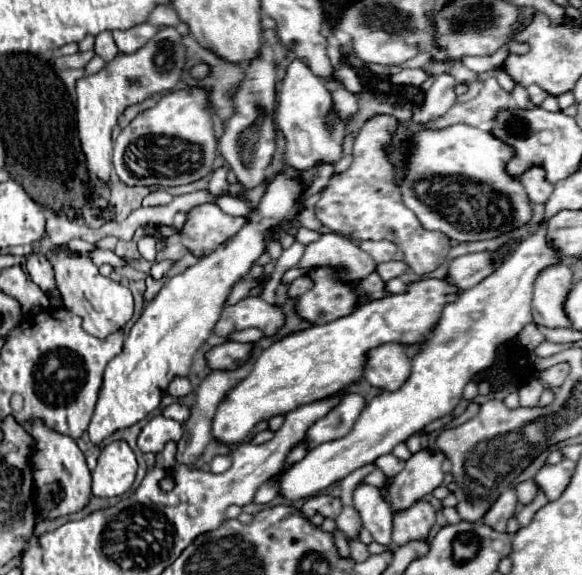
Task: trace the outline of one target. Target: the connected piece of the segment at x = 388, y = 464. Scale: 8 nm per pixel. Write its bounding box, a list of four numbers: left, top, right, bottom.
[375,453,405,477]

